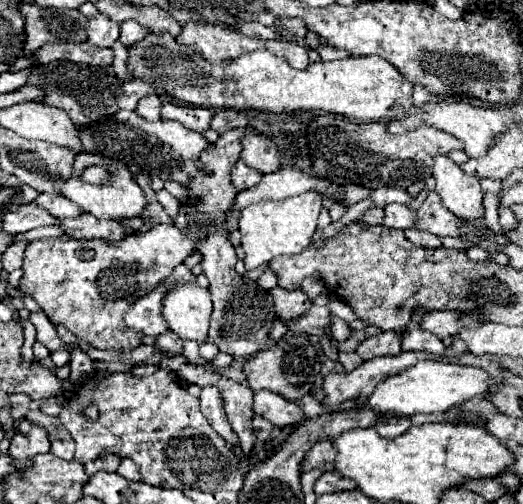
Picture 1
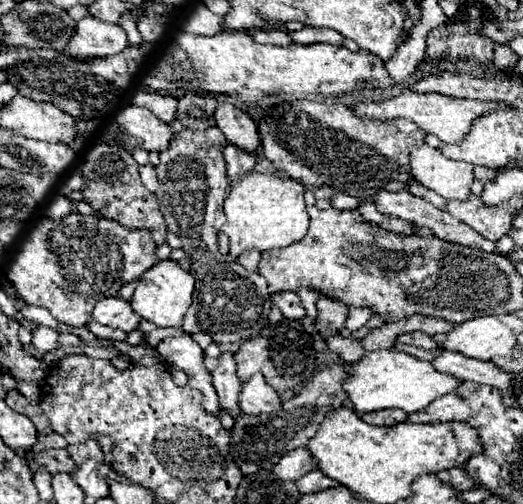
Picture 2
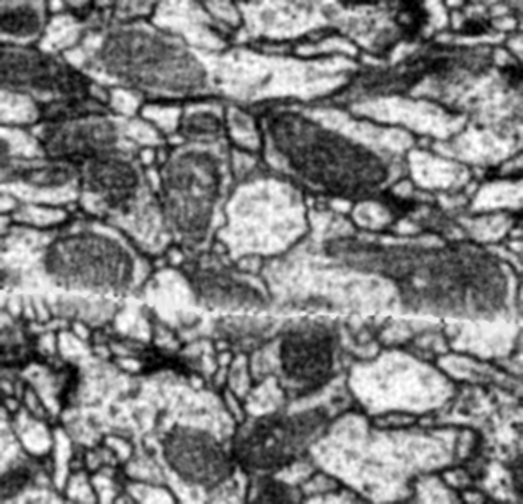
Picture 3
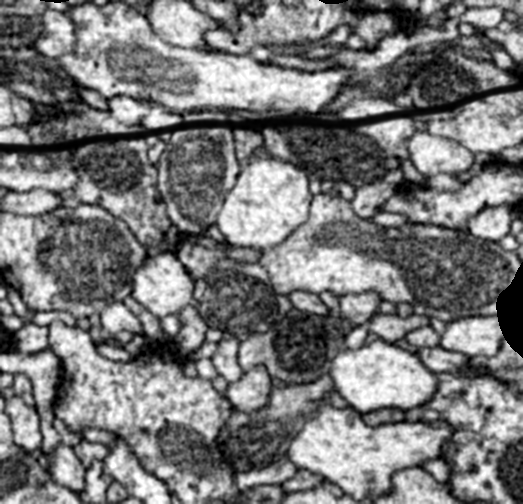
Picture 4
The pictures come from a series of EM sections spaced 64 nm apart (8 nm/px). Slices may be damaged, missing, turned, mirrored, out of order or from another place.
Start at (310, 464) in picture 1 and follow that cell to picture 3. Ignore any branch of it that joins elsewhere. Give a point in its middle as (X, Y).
(300, 472)

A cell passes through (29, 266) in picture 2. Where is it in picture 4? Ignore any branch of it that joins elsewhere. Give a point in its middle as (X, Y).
(80, 261)

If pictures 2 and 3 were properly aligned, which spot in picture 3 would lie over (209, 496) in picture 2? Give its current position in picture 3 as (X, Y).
(220, 498)

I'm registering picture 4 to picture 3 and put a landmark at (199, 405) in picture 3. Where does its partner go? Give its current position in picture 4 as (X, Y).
(191, 398)

